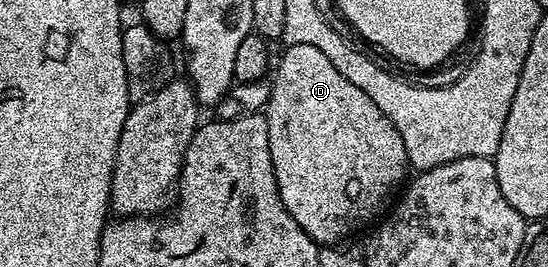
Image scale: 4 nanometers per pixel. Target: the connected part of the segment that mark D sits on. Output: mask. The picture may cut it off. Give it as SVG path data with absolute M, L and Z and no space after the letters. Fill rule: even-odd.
M300 43L286 45L283 50L282 58L279 61L277 58L274 77L272 73L270 102L264 110L276 187L288 215L300 223L313 241L322 247L337 245L369 226L379 216L377 213L389 199L390 192L407 180L404 139L400 139L400 131L392 127L388 115L384 115L360 87L348 83L318 48Z

